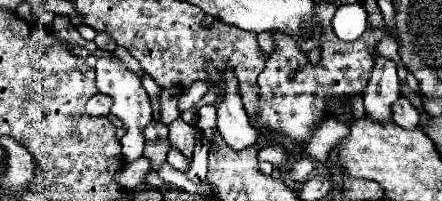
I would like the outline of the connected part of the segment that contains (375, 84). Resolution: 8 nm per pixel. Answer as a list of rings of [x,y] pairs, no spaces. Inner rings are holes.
[[[375,55],[375,69],[371,73],[369,85],[363,93],[365,99],[365,115],[379,123],[393,121],[393,103],[399,99],[399,79],[397,79],[397,65],[391,59],[383,59]],[[393,91],[397,93],[391,93]]]

